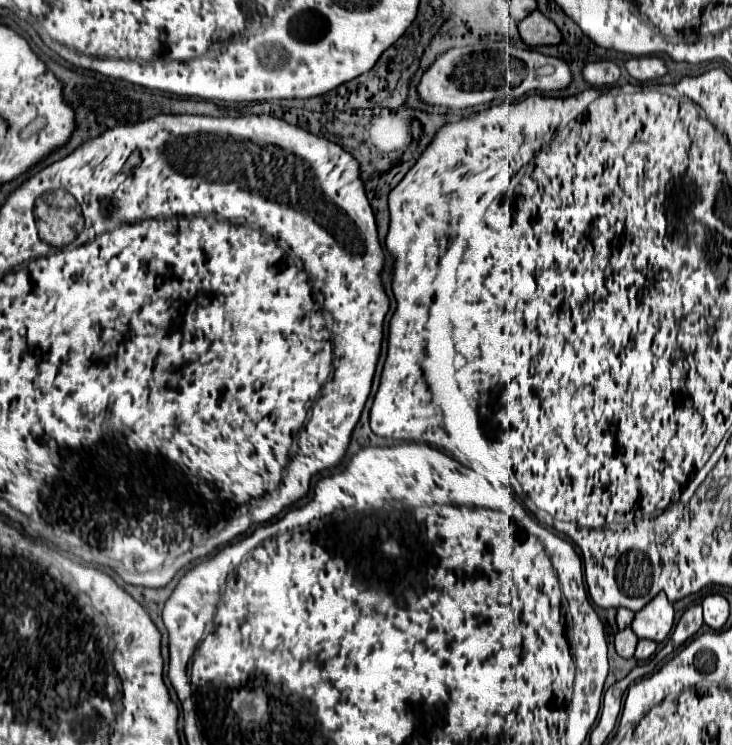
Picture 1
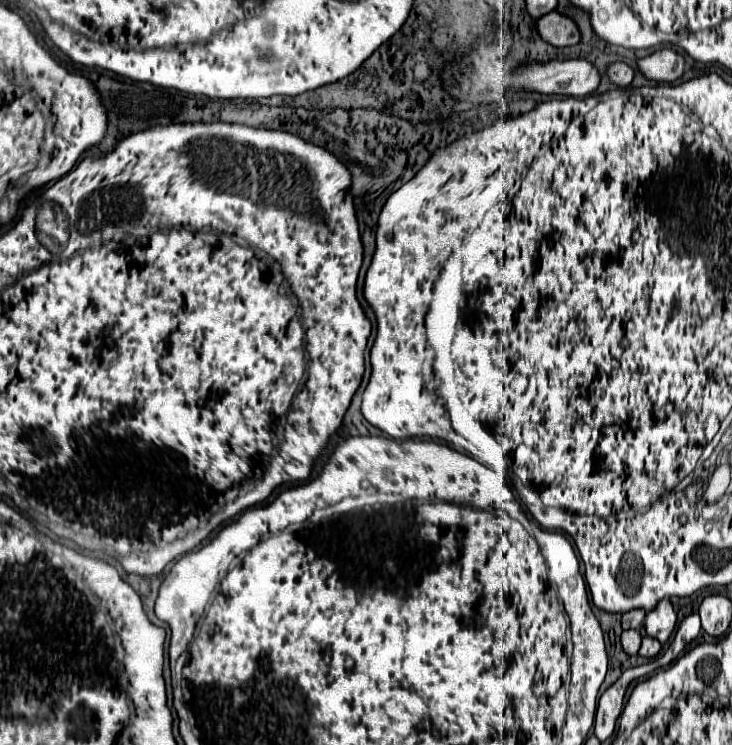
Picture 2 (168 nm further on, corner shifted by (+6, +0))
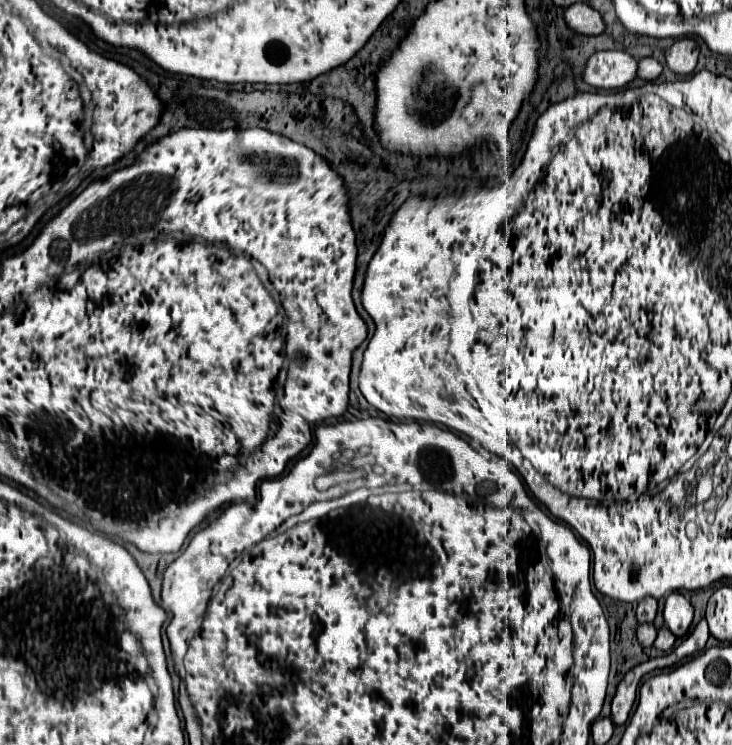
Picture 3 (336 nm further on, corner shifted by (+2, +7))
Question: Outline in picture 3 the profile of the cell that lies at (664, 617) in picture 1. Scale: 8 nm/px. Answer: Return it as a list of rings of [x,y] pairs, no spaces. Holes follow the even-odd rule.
[[[680,593],[668,595],[664,605],[664,621],[666,621],[666,627],[676,637],[686,635],[686,631],[692,625],[692,619],[694,619],[694,607],[690,605],[690,601]]]

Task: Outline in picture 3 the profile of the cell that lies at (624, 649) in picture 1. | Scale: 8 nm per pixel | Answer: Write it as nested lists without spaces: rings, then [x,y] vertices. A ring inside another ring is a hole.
[[[642,623],[638,627],[638,633],[636,635],[638,635],[638,641],[640,641],[642,647],[650,647],[654,643],[656,635],[658,635],[658,629],[652,623]]]

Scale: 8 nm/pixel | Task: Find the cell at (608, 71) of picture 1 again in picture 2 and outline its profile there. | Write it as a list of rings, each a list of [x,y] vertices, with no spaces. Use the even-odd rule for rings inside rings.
[[[614,62],[614,64],[606,66],[606,76],[616,86],[628,86],[634,78],[634,68],[630,68],[624,62]]]

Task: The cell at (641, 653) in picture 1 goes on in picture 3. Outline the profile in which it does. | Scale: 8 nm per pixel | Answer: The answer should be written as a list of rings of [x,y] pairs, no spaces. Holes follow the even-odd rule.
[[[662,627],[658,631],[658,637],[654,641],[654,647],[660,649],[660,651],[670,651],[674,647],[674,643],[676,643],[676,635],[668,627]]]

